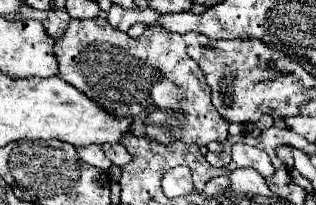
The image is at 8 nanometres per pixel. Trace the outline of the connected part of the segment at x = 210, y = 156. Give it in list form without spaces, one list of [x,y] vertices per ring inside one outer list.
[[[229,141],[223,142],[223,150],[220,155],[216,155],[212,152],[208,152],[205,156],[207,162],[212,165],[213,167],[223,168],[229,165],[231,162],[231,148],[232,144]]]

